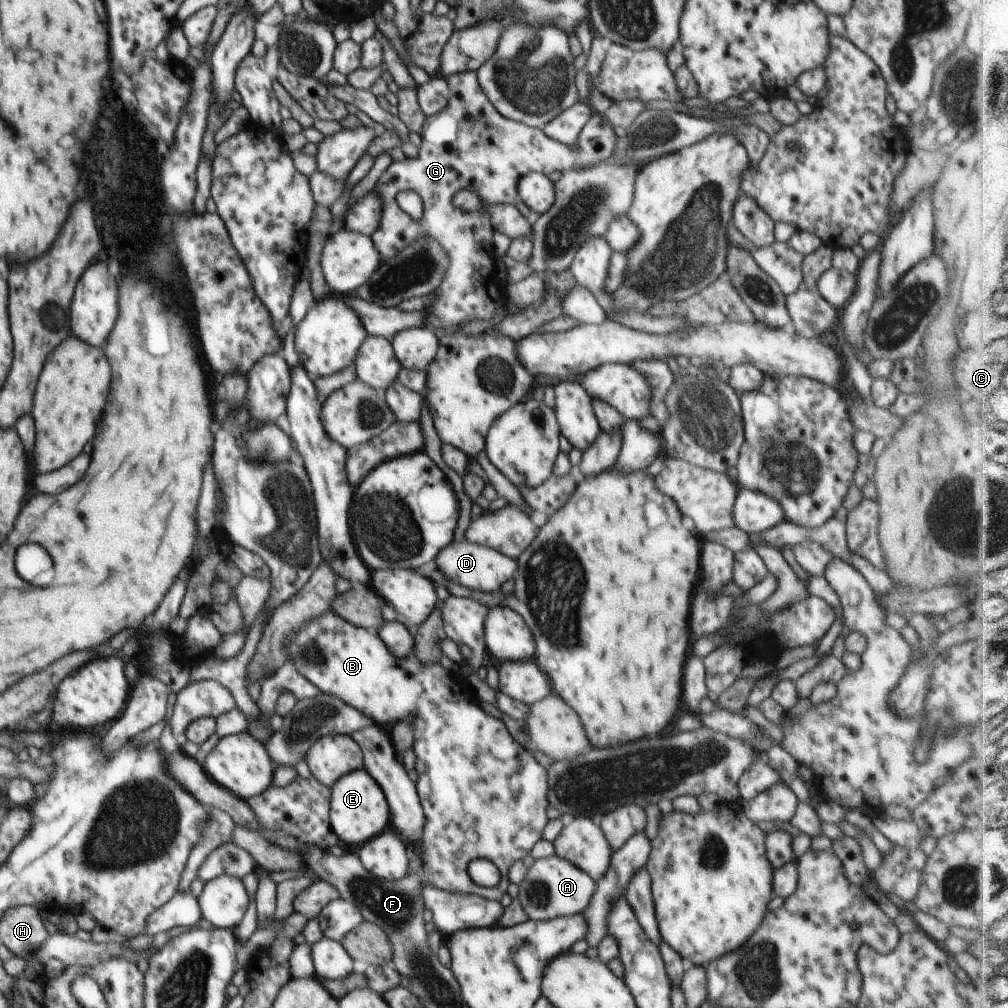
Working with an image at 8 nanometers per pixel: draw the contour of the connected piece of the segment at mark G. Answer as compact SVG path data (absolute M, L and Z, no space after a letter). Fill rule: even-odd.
M462 71L451 74L447 78L449 86L449 103L435 115L425 118L423 129L420 134L422 146L419 148L417 158L394 161L382 173L374 188L375 193L381 198L383 206L381 225L371 236L378 252L382 258L396 256L405 246L415 242L416 238L432 237L450 254L451 264L446 270L443 281L434 292L437 297L435 302L424 310L429 312L426 326L432 328L438 338L442 335L455 335L460 331L460 324L464 324L475 318L489 319L496 314L496 311L506 306L507 297L503 293L500 281L496 276L496 255L494 254L491 225L491 214L489 208L498 204L513 204L517 199L518 181L525 174L535 172L550 176L552 172L564 172L576 167L591 167L606 160L612 155L616 139L613 126L607 119L598 112L594 112L586 126L582 128L578 135L576 144L571 147L564 143L548 138L543 129L531 127L524 123L513 121L502 116L490 99L484 94L477 79L476 71ZM468 189L474 191L483 202L483 209L475 211L465 211L453 205L453 198L461 190ZM401 190L414 190L420 195L423 202L423 218L413 220L410 215L400 209L396 203L396 194Z

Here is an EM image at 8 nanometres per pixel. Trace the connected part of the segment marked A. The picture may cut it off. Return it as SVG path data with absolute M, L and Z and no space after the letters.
M552 853L550 857L536 858L524 881L518 886L520 898L517 899L529 914L529 918L541 921L582 914L589 905L597 884L581 868Z

